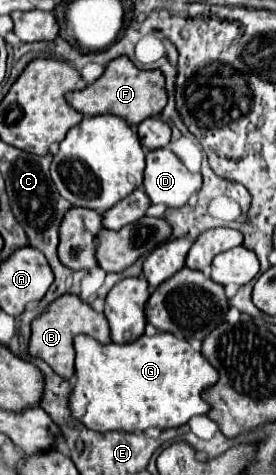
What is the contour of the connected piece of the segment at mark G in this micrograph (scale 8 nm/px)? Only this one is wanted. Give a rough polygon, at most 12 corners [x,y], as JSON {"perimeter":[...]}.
{"perimeter":[[171,333],[73,339],[73,419],[171,429],[215,367]]}

